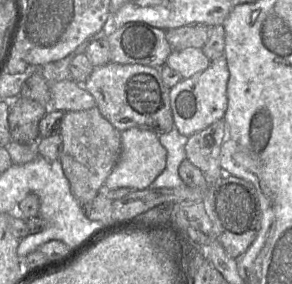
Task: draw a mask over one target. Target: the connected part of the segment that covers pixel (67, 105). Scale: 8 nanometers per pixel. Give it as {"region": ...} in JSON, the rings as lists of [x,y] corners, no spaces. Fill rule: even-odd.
{"region":[[[73,79],[49,84],[51,92],[50,108],[63,112],[82,111],[96,107],[94,97]]]}

